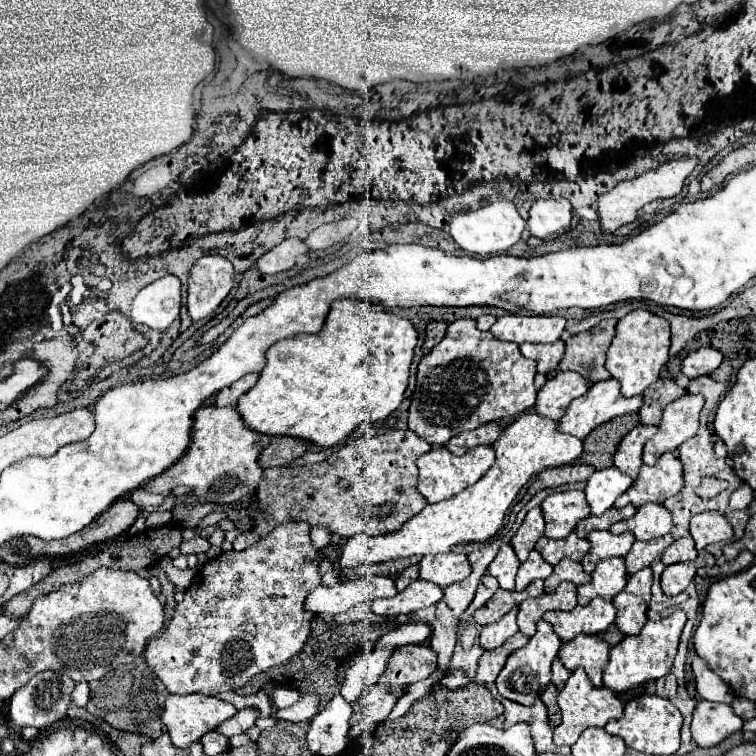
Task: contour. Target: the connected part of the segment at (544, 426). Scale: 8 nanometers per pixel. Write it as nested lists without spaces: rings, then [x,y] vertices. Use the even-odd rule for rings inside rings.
[[[526,412],[518,416],[510,426],[504,428],[500,438],[492,444],[496,454],[490,470],[472,486],[464,488],[450,500],[426,506],[420,514],[408,520],[400,530],[388,534],[356,534],[346,540],[340,552],[338,568],[356,568],[360,564],[378,564],[406,556],[426,556],[450,552],[450,546],[468,542],[486,542],[502,526],[508,506],[514,502],[522,486],[544,468],[564,466],[574,462],[582,454],[582,440],[556,430],[556,422],[538,416],[536,412]]]

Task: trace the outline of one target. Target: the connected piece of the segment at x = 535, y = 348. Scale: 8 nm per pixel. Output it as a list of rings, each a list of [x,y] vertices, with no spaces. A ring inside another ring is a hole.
[[[558,340],[554,344],[530,344],[524,342],[520,344],[520,352],[526,358],[532,358],[536,362],[536,370],[542,374],[550,374],[558,368],[558,362],[562,360],[564,354],[564,342]]]

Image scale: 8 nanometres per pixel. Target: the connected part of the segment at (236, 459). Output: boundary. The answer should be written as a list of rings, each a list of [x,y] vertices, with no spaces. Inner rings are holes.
[[[202,406],[194,414],[192,424],[192,442],[186,454],[172,464],[164,474],[158,474],[156,480],[142,486],[142,490],[150,494],[166,494],[178,486],[190,488],[190,492],[210,504],[230,504],[242,500],[246,494],[254,492],[262,470],[258,466],[258,456],[262,448],[270,442],[270,436],[258,434],[244,426],[236,406],[216,408],[216,406]]]

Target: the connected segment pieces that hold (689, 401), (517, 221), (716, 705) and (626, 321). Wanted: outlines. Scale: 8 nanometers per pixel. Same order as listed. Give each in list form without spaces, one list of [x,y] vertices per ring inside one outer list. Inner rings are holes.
[[[684,394],[676,398],[676,402],[670,402],[670,406],[664,406],[664,414],[658,424],[656,436],[652,436],[650,442],[644,446],[644,464],[652,466],[660,458],[660,454],[674,452],[682,442],[696,436],[702,406],[702,394]]]
[[[498,200],[494,204],[478,208],[474,212],[456,214],[452,218],[448,230],[450,230],[450,236],[456,240],[456,244],[462,250],[478,254],[478,256],[490,256],[490,254],[502,254],[510,246],[514,246],[520,240],[524,226],[526,226],[526,222],[518,214],[516,206],[512,202],[508,202],[508,200]]]
[[[700,700],[694,716],[692,716],[692,738],[698,746],[702,748],[712,748],[716,744],[720,744],[724,738],[728,738],[732,732],[740,732],[742,730],[742,718],[734,714],[730,704],[720,704],[720,702],[708,702],[708,700]]]
[[[638,308],[626,314],[616,324],[614,340],[606,354],[606,370],[612,378],[616,378],[622,386],[620,394],[636,396],[642,394],[652,382],[658,380],[662,366],[668,362],[668,348],[670,348],[670,324],[668,320]]]

